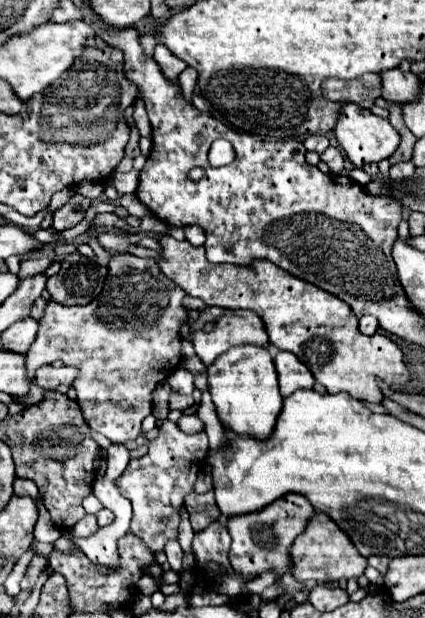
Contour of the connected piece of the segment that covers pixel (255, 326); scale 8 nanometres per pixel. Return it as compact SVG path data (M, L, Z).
M224 311L216 321L214 331L194 333L194 351L206 367L210 367L222 353L238 345L254 345L270 349L270 337L264 323L256 313L250 311Z

